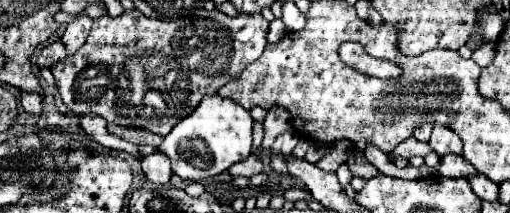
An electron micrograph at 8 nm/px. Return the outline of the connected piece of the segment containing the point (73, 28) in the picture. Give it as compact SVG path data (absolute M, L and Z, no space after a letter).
M78 16L74 22L70 22L70 24L66 26L64 36L62 36L62 42L66 44L66 54L68 54L68 56L70 56L70 54L74 56L76 50L78 50L80 46L84 46L90 28L92 28L92 18L88 18L88 16Z

